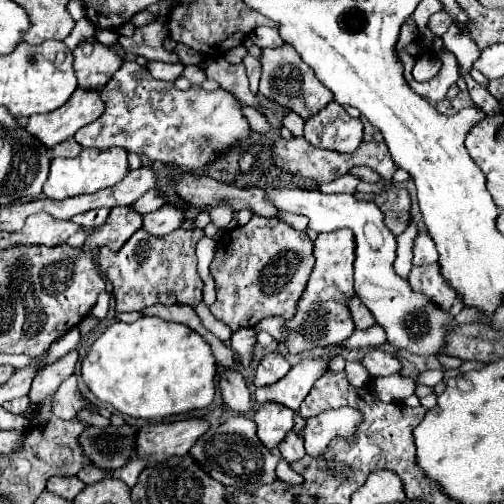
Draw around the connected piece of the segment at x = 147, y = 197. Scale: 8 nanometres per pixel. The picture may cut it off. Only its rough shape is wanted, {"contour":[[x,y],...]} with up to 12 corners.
{"contour":[[149,189],[131,207],[139,213],[157,211],[167,199],[161,189]]}

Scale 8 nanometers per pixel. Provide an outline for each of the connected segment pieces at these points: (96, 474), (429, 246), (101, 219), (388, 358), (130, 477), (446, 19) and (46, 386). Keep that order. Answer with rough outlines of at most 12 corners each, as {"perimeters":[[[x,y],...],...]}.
{"perimeters":[[[87,465],[77,473],[83,483],[91,485],[105,477],[101,469]],[[429,233],[413,241],[413,265],[435,263],[439,253]],[[107,209],[79,213],[73,221],[83,229],[97,229],[109,217]],[[383,349],[367,353],[361,365],[371,377],[393,375],[401,363]],[[133,457],[113,471],[132,489],[146,465],[146,460]],[[439,11],[431,15],[429,29],[441,37],[453,19]],[[71,351],[33,379],[29,399],[41,403],[73,375],[77,351]]]}

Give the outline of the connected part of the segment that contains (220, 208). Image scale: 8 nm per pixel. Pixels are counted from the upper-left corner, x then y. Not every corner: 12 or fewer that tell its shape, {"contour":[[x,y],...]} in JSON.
{"contour":[[213,205],[209,215],[217,227],[227,227],[235,213],[229,205]]}

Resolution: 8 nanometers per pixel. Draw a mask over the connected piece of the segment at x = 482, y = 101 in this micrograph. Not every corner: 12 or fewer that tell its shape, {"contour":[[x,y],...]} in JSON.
{"contour":[[459,72],[469,87],[475,107],[491,113],[497,107],[493,95],[483,87],[477,89],[469,73]]}

